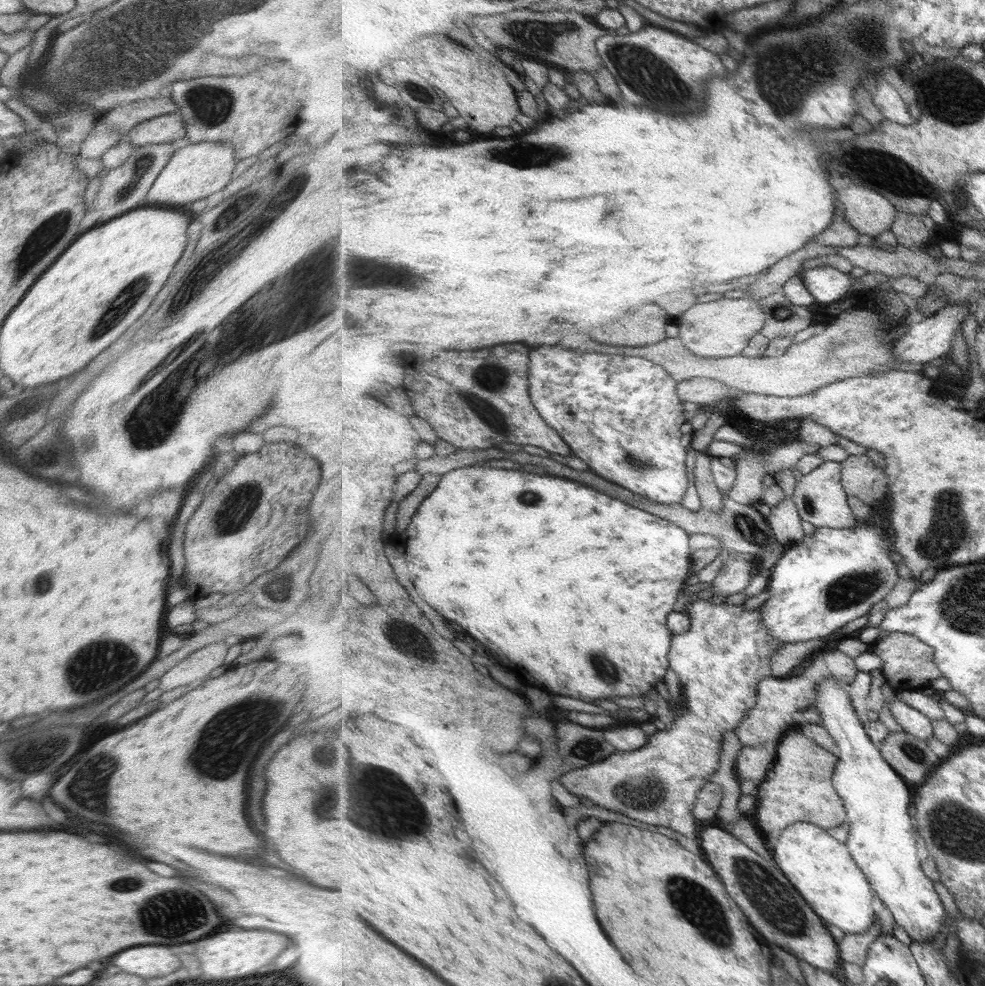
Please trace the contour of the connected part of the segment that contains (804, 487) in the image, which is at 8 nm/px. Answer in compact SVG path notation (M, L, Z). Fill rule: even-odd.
M825 459L825 462L816 469L813 473L802 476L801 480L795 483L792 499L797 505L801 518L819 528L844 529L855 526L858 518L852 511L848 494L842 483L842 463Z

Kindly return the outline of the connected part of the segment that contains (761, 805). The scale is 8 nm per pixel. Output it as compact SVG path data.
M789 731L779 741L776 762L765 782L760 784L757 809L753 812L756 824L770 846L775 846L781 832L796 822L810 822L829 831L848 820L844 798L841 798L834 786L834 774L839 758L829 752L829 749L817 745L815 740L808 738L802 731Z

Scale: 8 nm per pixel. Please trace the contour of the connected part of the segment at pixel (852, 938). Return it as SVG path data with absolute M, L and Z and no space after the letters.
M877 917L874 925L864 933L844 933L844 936L837 941L841 962L854 963L858 966L865 964L867 950L871 948L877 937L881 936L881 932L883 932L883 926Z

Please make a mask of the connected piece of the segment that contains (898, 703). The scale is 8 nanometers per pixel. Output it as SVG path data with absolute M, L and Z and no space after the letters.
M897 698L893 702L889 702L889 710L896 719L896 722L908 734L925 742L935 737L932 720L927 718L923 713L919 713L915 708L908 706L900 699Z

